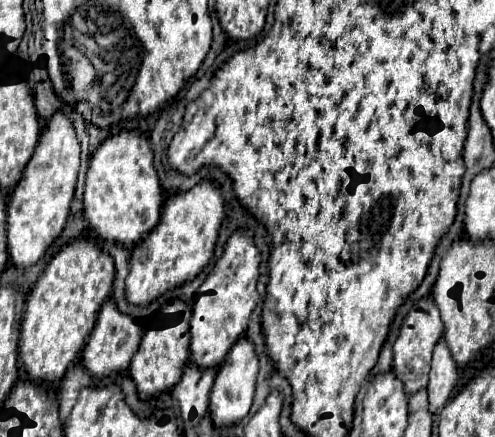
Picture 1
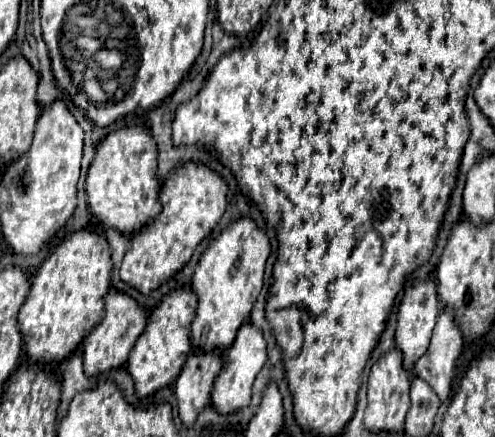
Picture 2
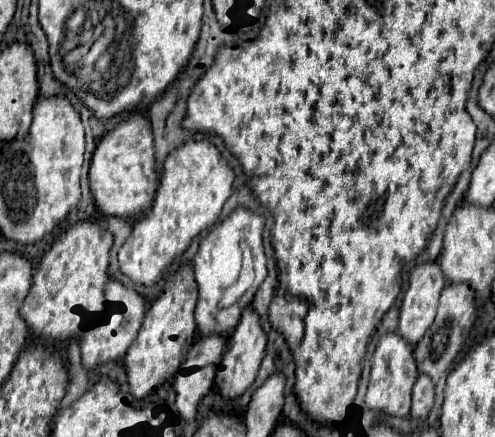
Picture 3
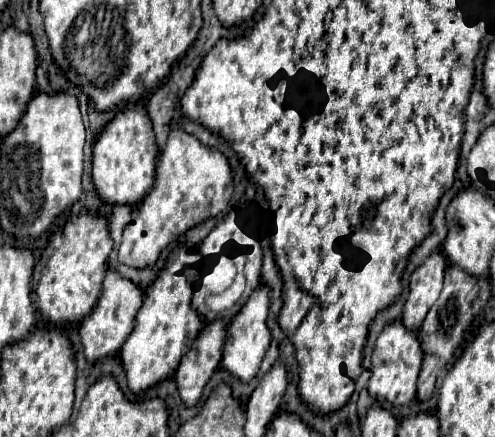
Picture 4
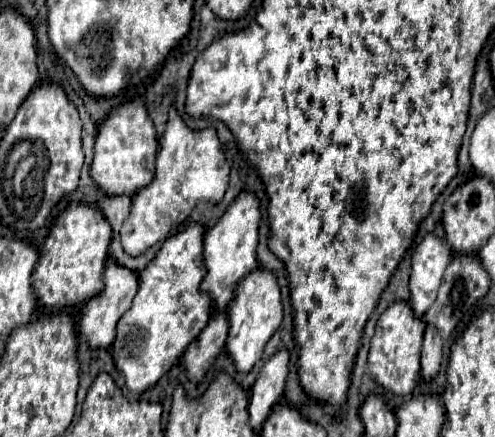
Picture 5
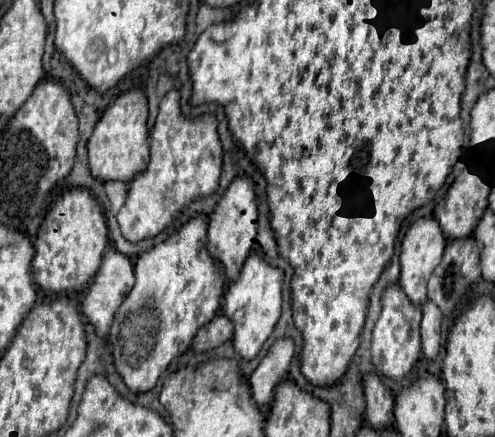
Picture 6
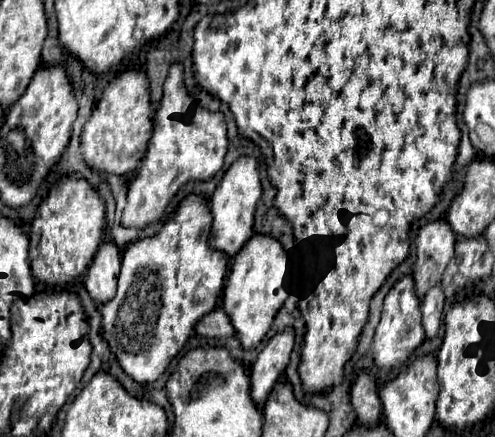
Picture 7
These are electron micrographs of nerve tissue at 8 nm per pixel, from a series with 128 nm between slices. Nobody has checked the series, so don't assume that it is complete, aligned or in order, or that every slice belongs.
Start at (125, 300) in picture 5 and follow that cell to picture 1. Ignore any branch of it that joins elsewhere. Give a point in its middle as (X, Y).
(115, 340)

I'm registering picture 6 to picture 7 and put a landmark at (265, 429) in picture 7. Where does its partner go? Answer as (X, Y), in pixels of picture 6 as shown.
(268, 422)

